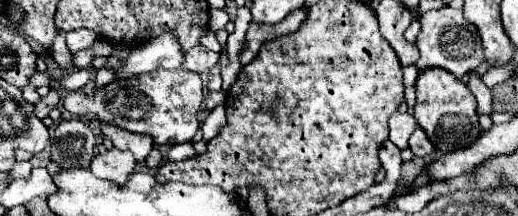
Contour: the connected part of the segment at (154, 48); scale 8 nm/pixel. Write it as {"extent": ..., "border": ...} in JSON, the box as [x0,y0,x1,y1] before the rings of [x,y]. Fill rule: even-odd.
{"extent":[114,32,184,80],"border":[[[166,32],[146,46],[134,48],[128,56],[128,62],[124,68],[116,72],[114,80],[128,80],[142,72],[152,72],[156,68],[180,68],[184,60],[184,52],[176,40],[174,34]]]}

